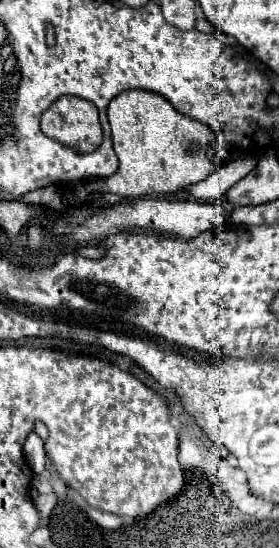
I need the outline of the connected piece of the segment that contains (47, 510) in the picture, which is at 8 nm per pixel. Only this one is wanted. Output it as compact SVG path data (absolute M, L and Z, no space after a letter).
M52 492L52 494L40 494L38 500L36 500L36 508L38 508L40 516L42 516L42 518L48 518L48 516L52 514L56 502L58 502L58 498L56 498L54 492Z

